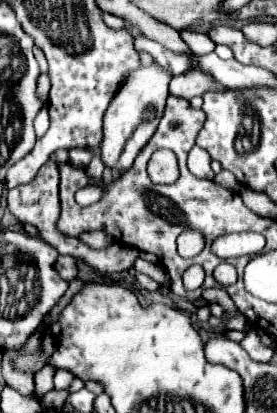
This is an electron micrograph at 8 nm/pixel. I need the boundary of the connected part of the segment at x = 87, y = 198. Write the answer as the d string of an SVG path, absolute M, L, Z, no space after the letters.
M84 187L76 193L76 201L82 205L90 205L96 203L102 197L102 189L100 187Z

